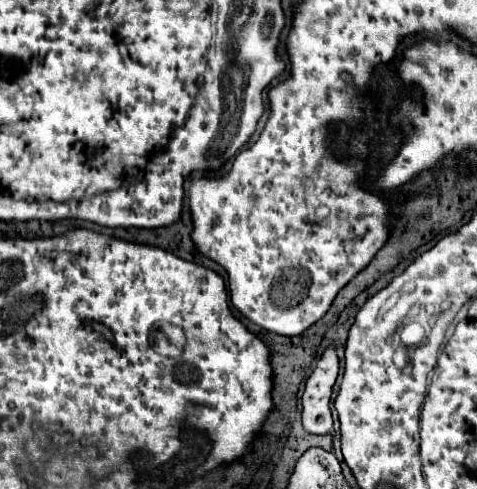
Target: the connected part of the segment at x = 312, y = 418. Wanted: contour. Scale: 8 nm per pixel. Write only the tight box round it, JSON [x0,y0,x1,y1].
[303,348,339,434]

